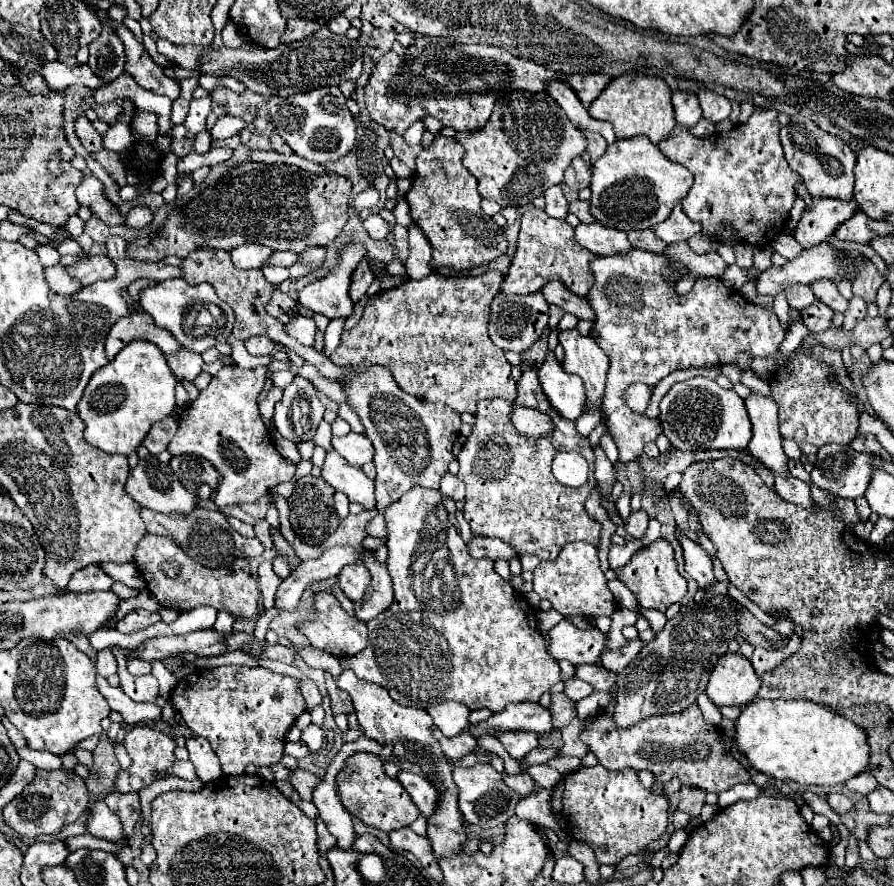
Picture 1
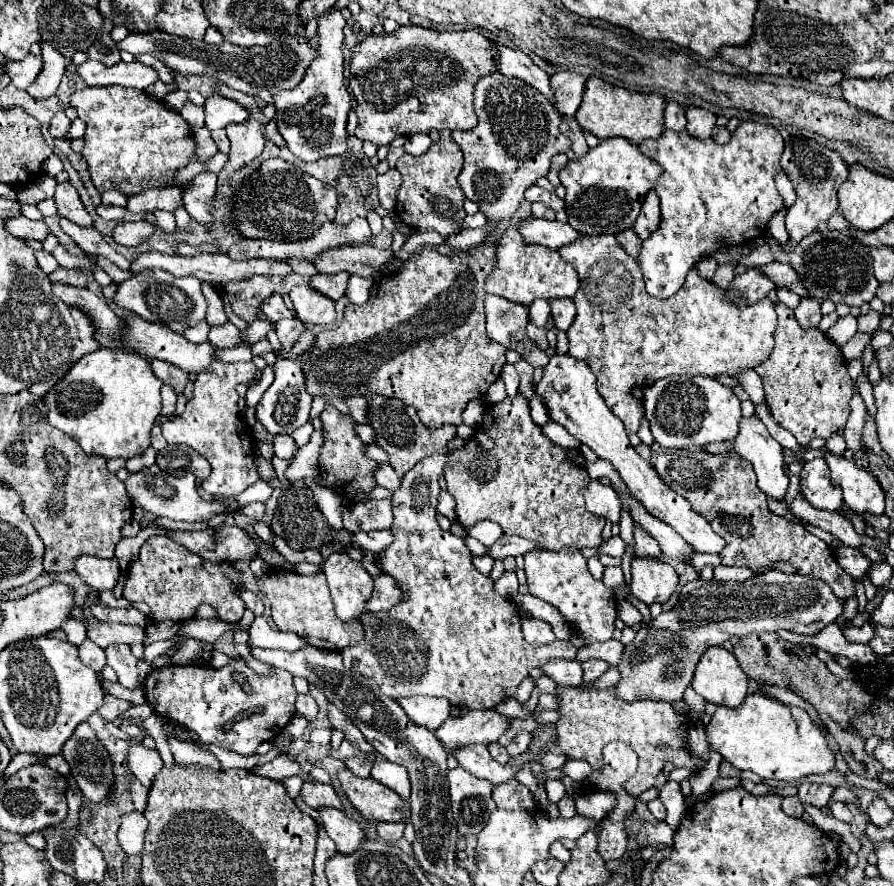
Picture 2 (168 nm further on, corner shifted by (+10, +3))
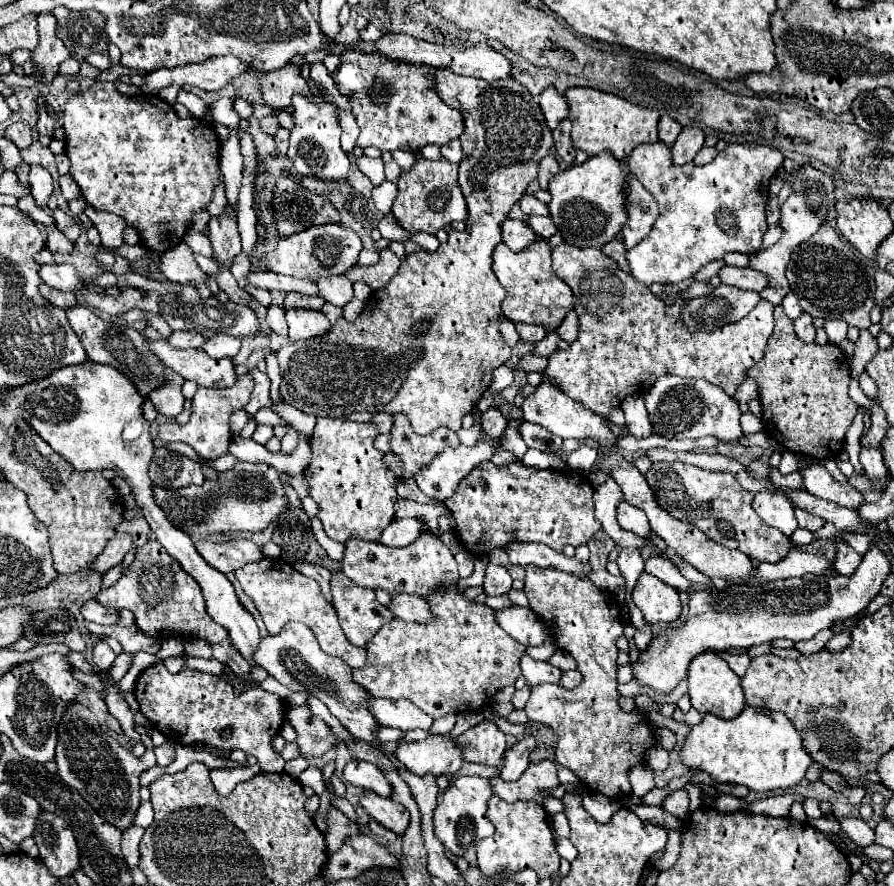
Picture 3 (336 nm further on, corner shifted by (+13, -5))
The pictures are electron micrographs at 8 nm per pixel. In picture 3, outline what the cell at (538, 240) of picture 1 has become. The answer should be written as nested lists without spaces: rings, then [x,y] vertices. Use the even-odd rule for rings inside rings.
[[[546,240],[534,242],[524,252],[512,252],[506,244],[494,248],[492,270],[498,276],[500,284],[506,288],[506,298],[502,300],[502,312],[512,322],[524,324],[542,324],[550,330],[562,322],[562,318],[574,308],[574,296],[566,282],[562,282],[552,270],[550,246]]]

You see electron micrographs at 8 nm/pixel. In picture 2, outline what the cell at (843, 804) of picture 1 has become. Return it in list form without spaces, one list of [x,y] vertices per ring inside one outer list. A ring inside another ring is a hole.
[[[835,802],[835,804],[831,804],[831,814],[833,814],[837,820],[843,820],[843,822],[851,822],[851,820],[853,820],[853,814],[851,814],[851,810],[847,808],[845,802]]]

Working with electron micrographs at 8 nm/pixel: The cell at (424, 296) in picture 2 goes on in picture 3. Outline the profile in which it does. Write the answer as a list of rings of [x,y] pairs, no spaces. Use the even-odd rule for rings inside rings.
[[[438,70],[438,94],[442,100],[446,100],[450,106],[454,106],[456,110],[460,110],[464,114],[464,122],[466,122],[466,128],[460,136],[460,142],[462,142],[462,160],[460,160],[460,178],[458,178],[458,184],[462,188],[462,194],[464,194],[464,200],[468,204],[468,224],[466,224],[466,234],[450,234],[446,244],[440,244],[440,248],[436,252],[426,252],[426,250],[418,250],[410,256],[406,256],[402,260],[402,266],[398,268],[396,276],[380,290],[372,292],[370,298],[366,300],[366,306],[362,310],[362,314],[354,320],[354,322],[348,322],[344,316],[336,320],[336,324],[322,336],[314,336],[310,340],[300,340],[300,342],[294,342],[294,344],[288,344],[284,348],[280,348],[280,352],[276,352],[278,356],[278,362],[280,362],[280,374],[282,374],[282,384],[280,384],[280,396],[286,404],[306,412],[306,414],[312,414],[312,416],[330,416],[330,418],[344,418],[346,414],[352,414],[352,412],[370,412],[370,414],[378,414],[378,412],[388,412],[388,414],[394,414],[394,412],[404,412],[410,422],[412,422],[412,428],[416,434],[430,434],[432,430],[440,428],[440,426],[446,426],[450,430],[458,430],[460,424],[462,424],[462,418],[472,412],[478,404],[478,400],[482,398],[482,394],[490,388],[492,384],[492,372],[502,366],[508,358],[510,358],[510,348],[506,346],[506,342],[502,340],[502,336],[498,334],[498,328],[496,328],[496,322],[494,318],[502,316],[502,310],[500,310],[500,302],[506,294],[506,290],[502,288],[502,284],[498,282],[496,274],[492,272],[492,252],[496,248],[498,242],[502,242],[502,222],[508,218],[508,212],[510,208],[522,198],[522,194],[526,192],[528,184],[532,180],[536,180],[538,176],[538,162],[548,156],[554,148],[554,140],[552,140],[552,130],[548,128],[546,120],[544,120],[544,114],[540,110],[540,104],[534,100],[534,96],[526,90],[526,86],[522,86],[520,82],[508,78],[508,80],[494,80],[494,82],[486,82],[486,80],[476,80],[476,78],[466,78],[466,76],[458,76],[450,70]]]

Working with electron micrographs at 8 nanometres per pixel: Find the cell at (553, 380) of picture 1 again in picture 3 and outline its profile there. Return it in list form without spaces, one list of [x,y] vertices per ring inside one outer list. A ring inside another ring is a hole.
[[[510,418],[508,420],[508,426],[506,426],[506,436],[504,436],[504,440],[502,440],[502,446],[506,448],[506,450],[510,450],[516,458],[522,458],[524,454],[526,454],[526,444],[522,442],[522,434],[520,434],[520,430],[518,430],[518,426],[522,424],[522,420],[514,420],[514,418]]]

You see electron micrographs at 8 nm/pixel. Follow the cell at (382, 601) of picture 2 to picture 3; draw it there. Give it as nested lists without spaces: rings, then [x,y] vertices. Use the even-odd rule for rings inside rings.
[[[394,594],[388,608],[394,618],[406,622],[424,622],[430,618],[428,602],[416,594]]]

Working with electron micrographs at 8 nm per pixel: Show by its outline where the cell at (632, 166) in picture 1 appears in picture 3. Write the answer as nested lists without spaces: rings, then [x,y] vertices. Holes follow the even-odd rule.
[[[600,152],[590,156],[584,164],[576,164],[568,170],[558,172],[550,184],[548,192],[552,200],[548,204],[550,218],[554,220],[564,242],[576,246],[596,246],[602,248],[606,242],[614,240],[624,224],[628,222],[626,212],[626,174],[624,164],[610,152]]]

